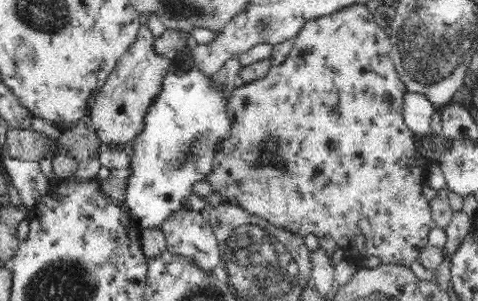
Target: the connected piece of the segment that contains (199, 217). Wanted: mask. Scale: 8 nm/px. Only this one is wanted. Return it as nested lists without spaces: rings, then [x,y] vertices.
[[[179,208],[158,229],[165,237],[169,255],[182,257],[205,276],[213,276],[220,266],[221,254],[205,215]]]

